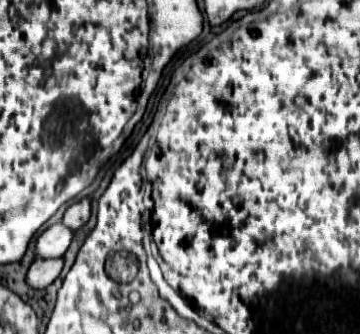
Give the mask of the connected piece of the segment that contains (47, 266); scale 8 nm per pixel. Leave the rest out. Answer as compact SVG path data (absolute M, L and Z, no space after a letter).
M63 257L57 259L35 259L29 273L27 273L27 283L33 289L45 289L49 287L61 273L63 269Z

